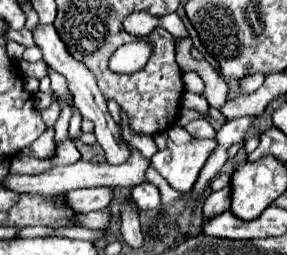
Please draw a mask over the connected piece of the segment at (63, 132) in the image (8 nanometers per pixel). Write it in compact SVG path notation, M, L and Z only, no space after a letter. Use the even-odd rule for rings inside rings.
M60 102L62 106L62 114L54 126L54 144L60 144L64 140L70 140L68 136L68 122L70 122L70 116L72 116L72 108L66 104L66 102Z

